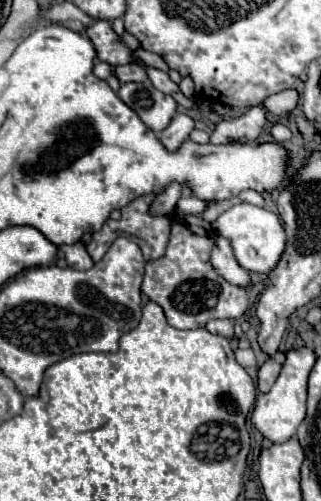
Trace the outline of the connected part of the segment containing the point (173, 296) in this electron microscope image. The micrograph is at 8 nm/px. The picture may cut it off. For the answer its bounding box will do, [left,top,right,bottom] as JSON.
[142,221,250,329]

